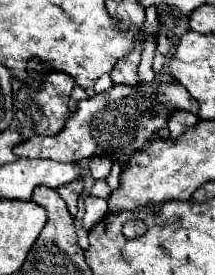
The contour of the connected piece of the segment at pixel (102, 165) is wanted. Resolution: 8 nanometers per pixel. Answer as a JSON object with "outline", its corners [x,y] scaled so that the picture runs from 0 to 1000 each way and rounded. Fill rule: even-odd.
{"outline":[[[447,567],[419,582],[419,633],[428,647],[493,647],[512,633],[512,604],[521,604],[521,582],[493,575],[493,567]]]}

